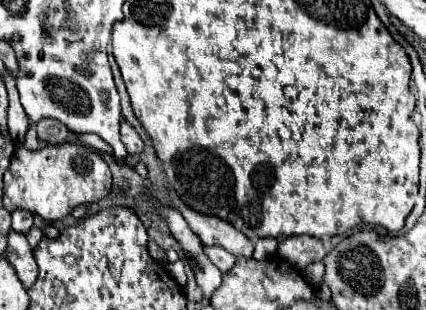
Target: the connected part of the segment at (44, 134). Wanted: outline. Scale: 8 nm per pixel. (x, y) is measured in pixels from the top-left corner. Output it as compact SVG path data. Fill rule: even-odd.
M49 118L41 120L35 130L37 130L37 138L43 140L43 142L47 142L47 144L65 142L67 136L69 136L67 126L63 126L63 124L57 122L57 120L49 120Z

